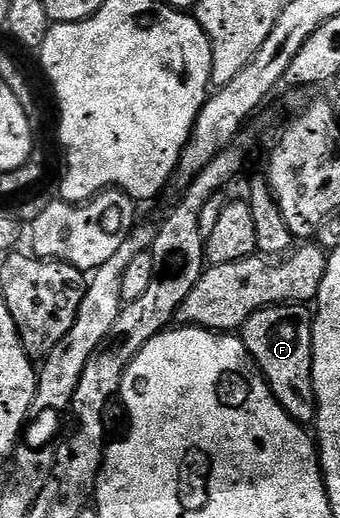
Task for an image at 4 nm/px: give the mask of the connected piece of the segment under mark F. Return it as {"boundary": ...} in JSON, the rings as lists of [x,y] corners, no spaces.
{"boundary":[[[279,305],[265,307],[240,329],[242,344],[254,359],[262,376],[270,384],[276,401],[297,423],[310,425],[318,413],[318,398],[314,392],[314,350],[312,349],[311,312],[302,305]]]}

